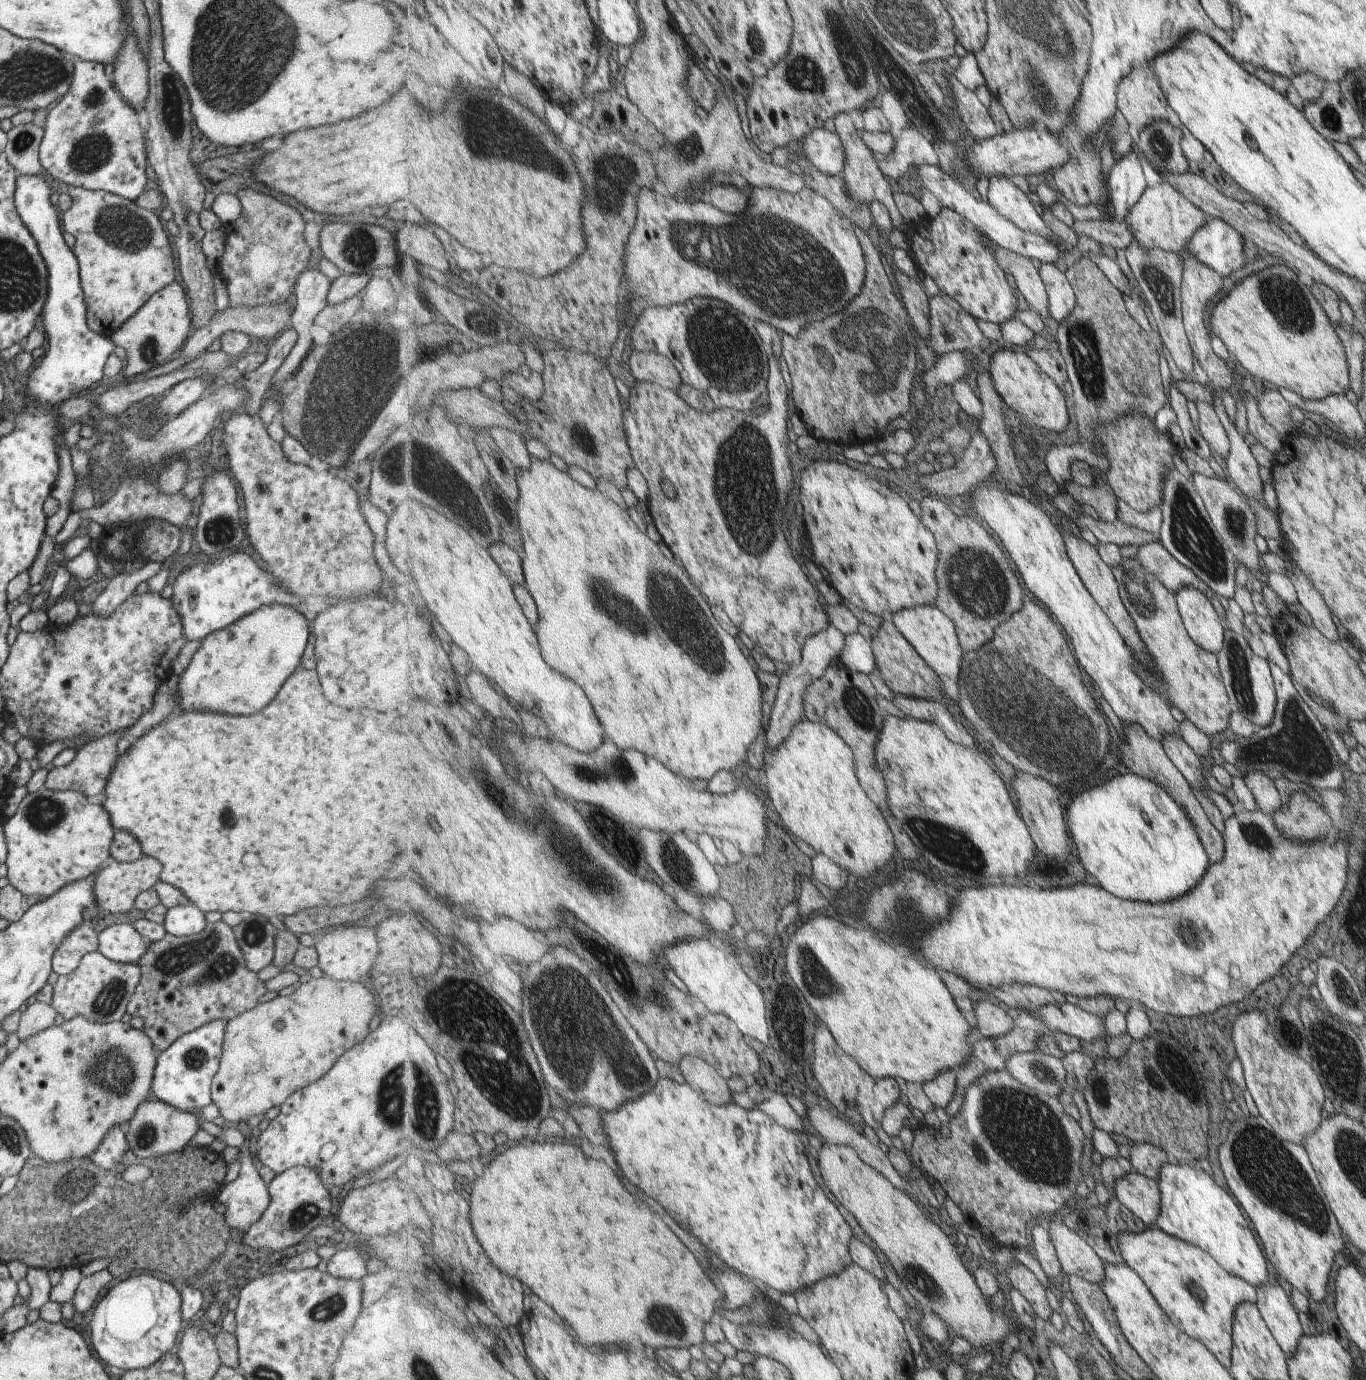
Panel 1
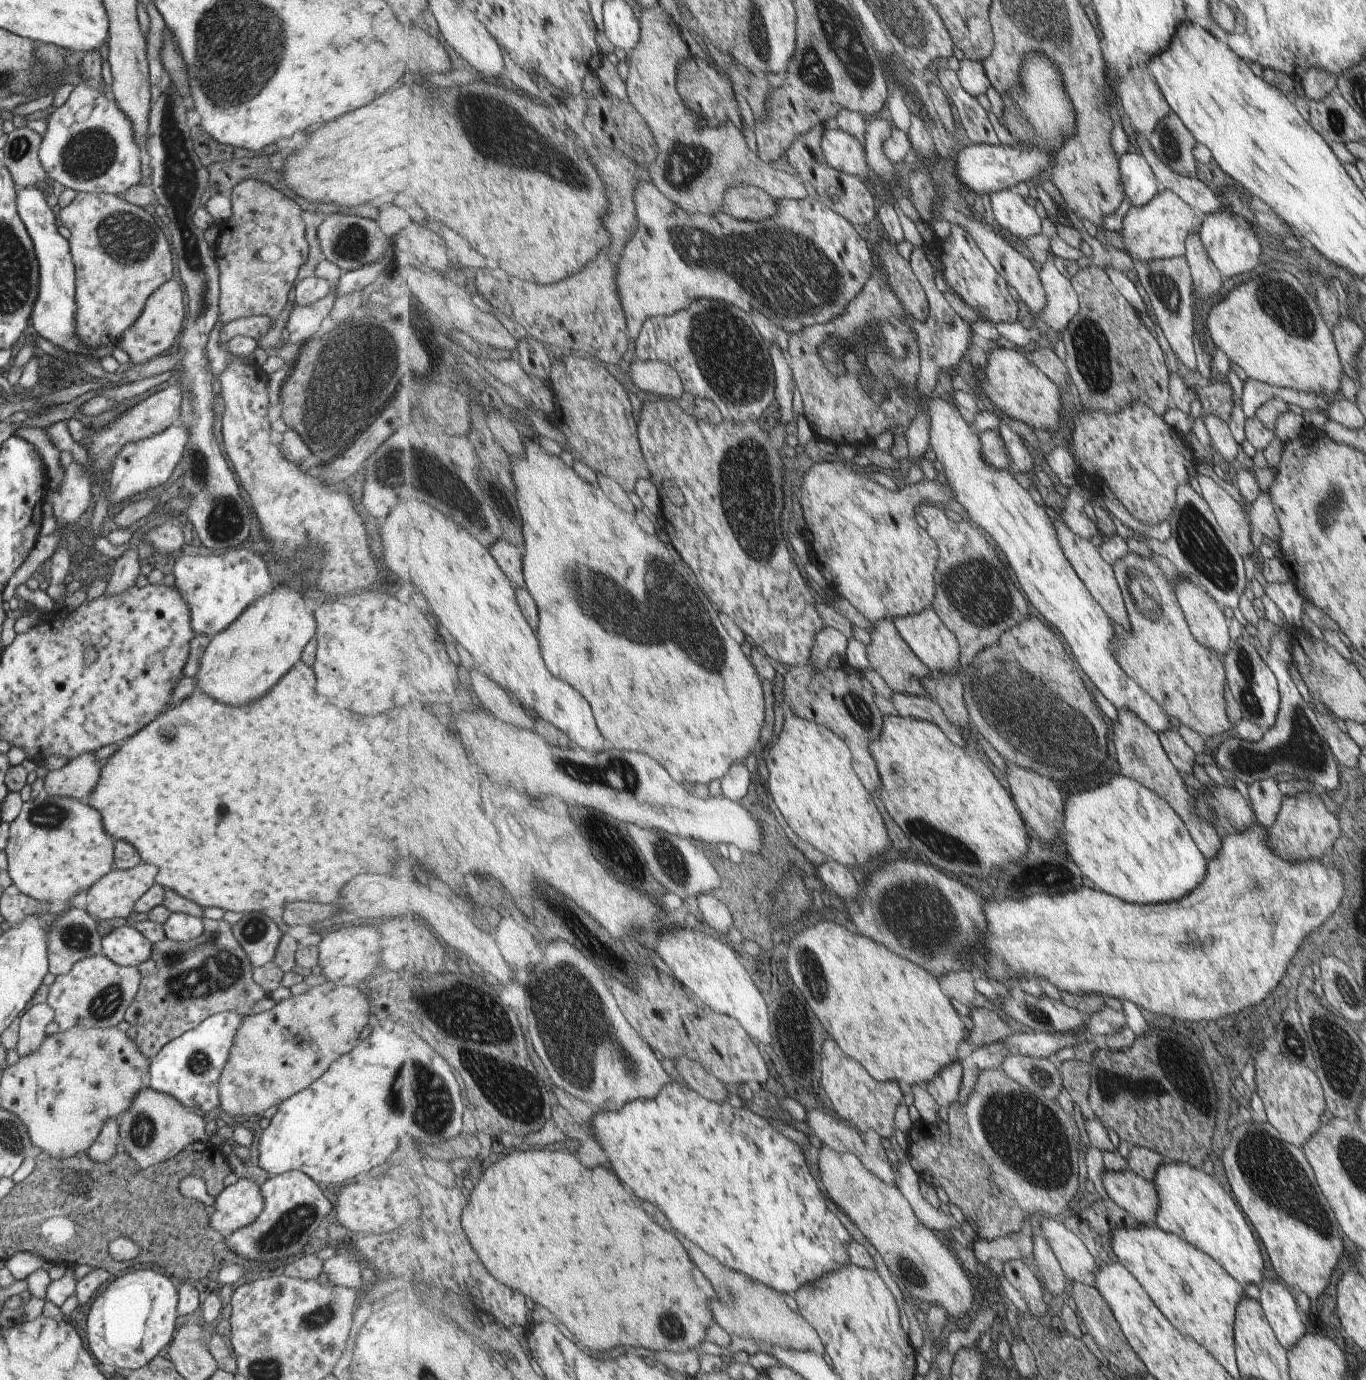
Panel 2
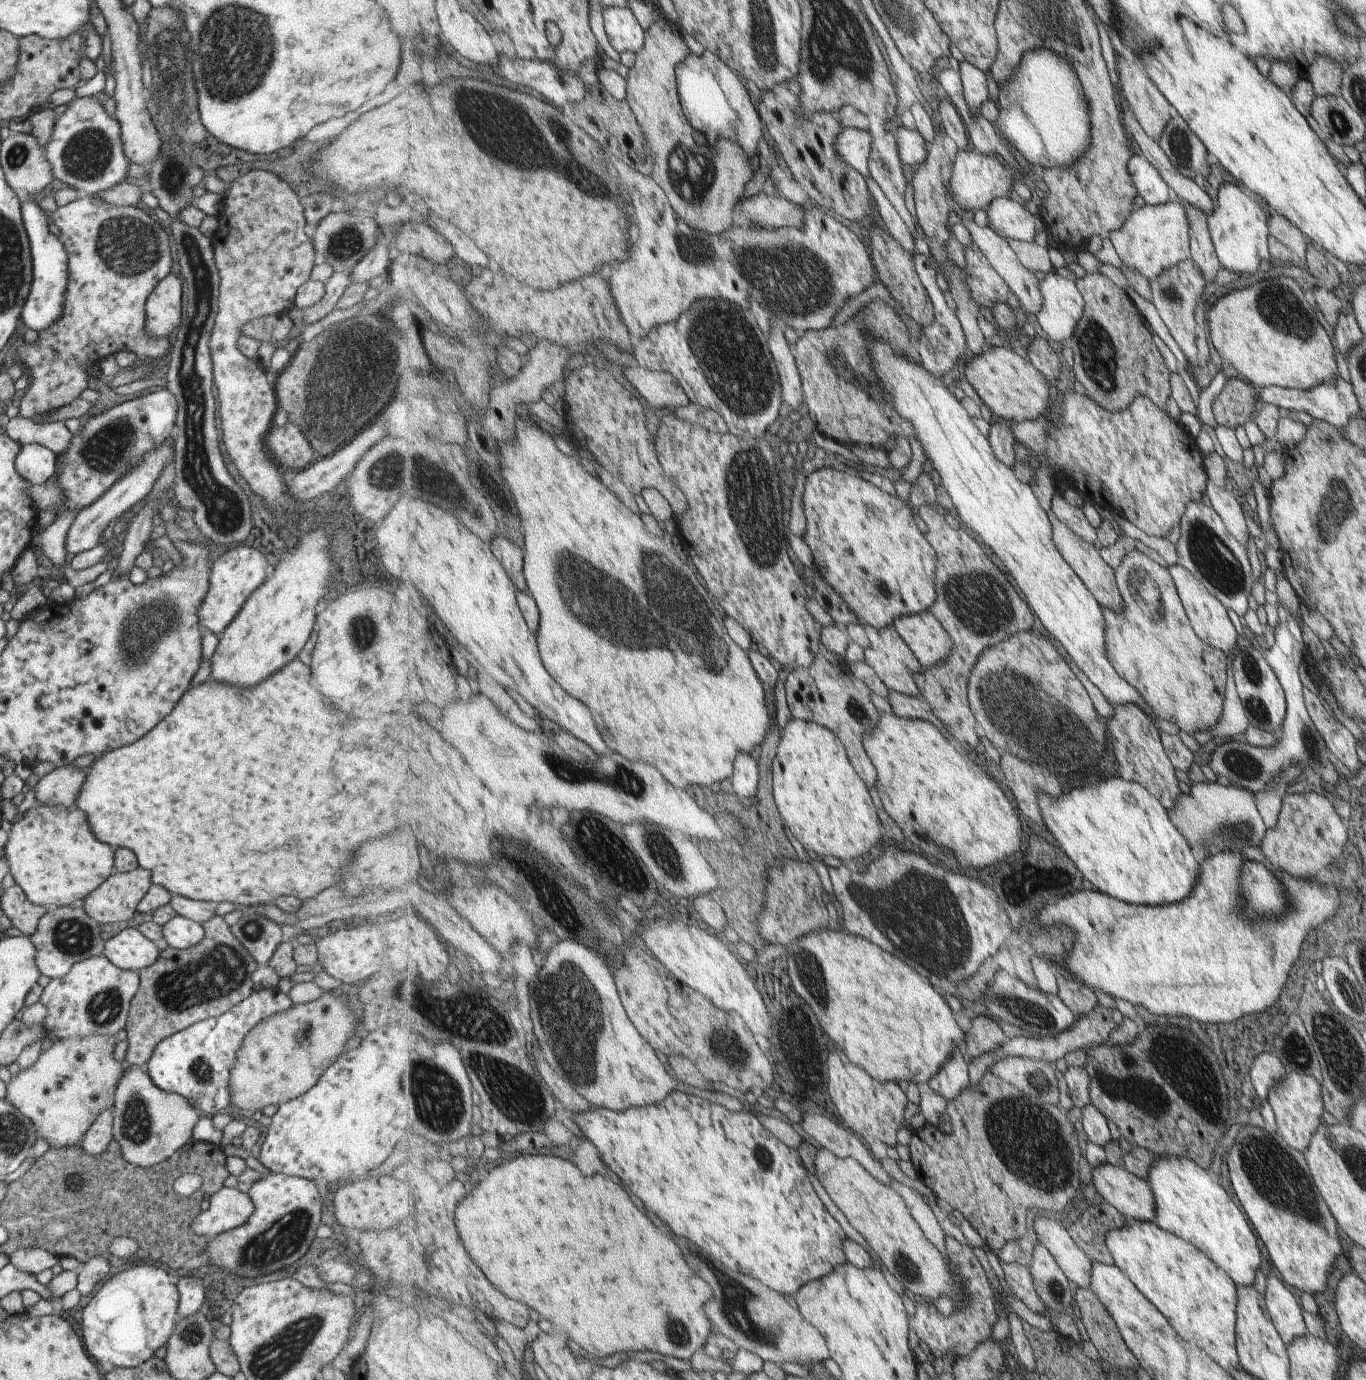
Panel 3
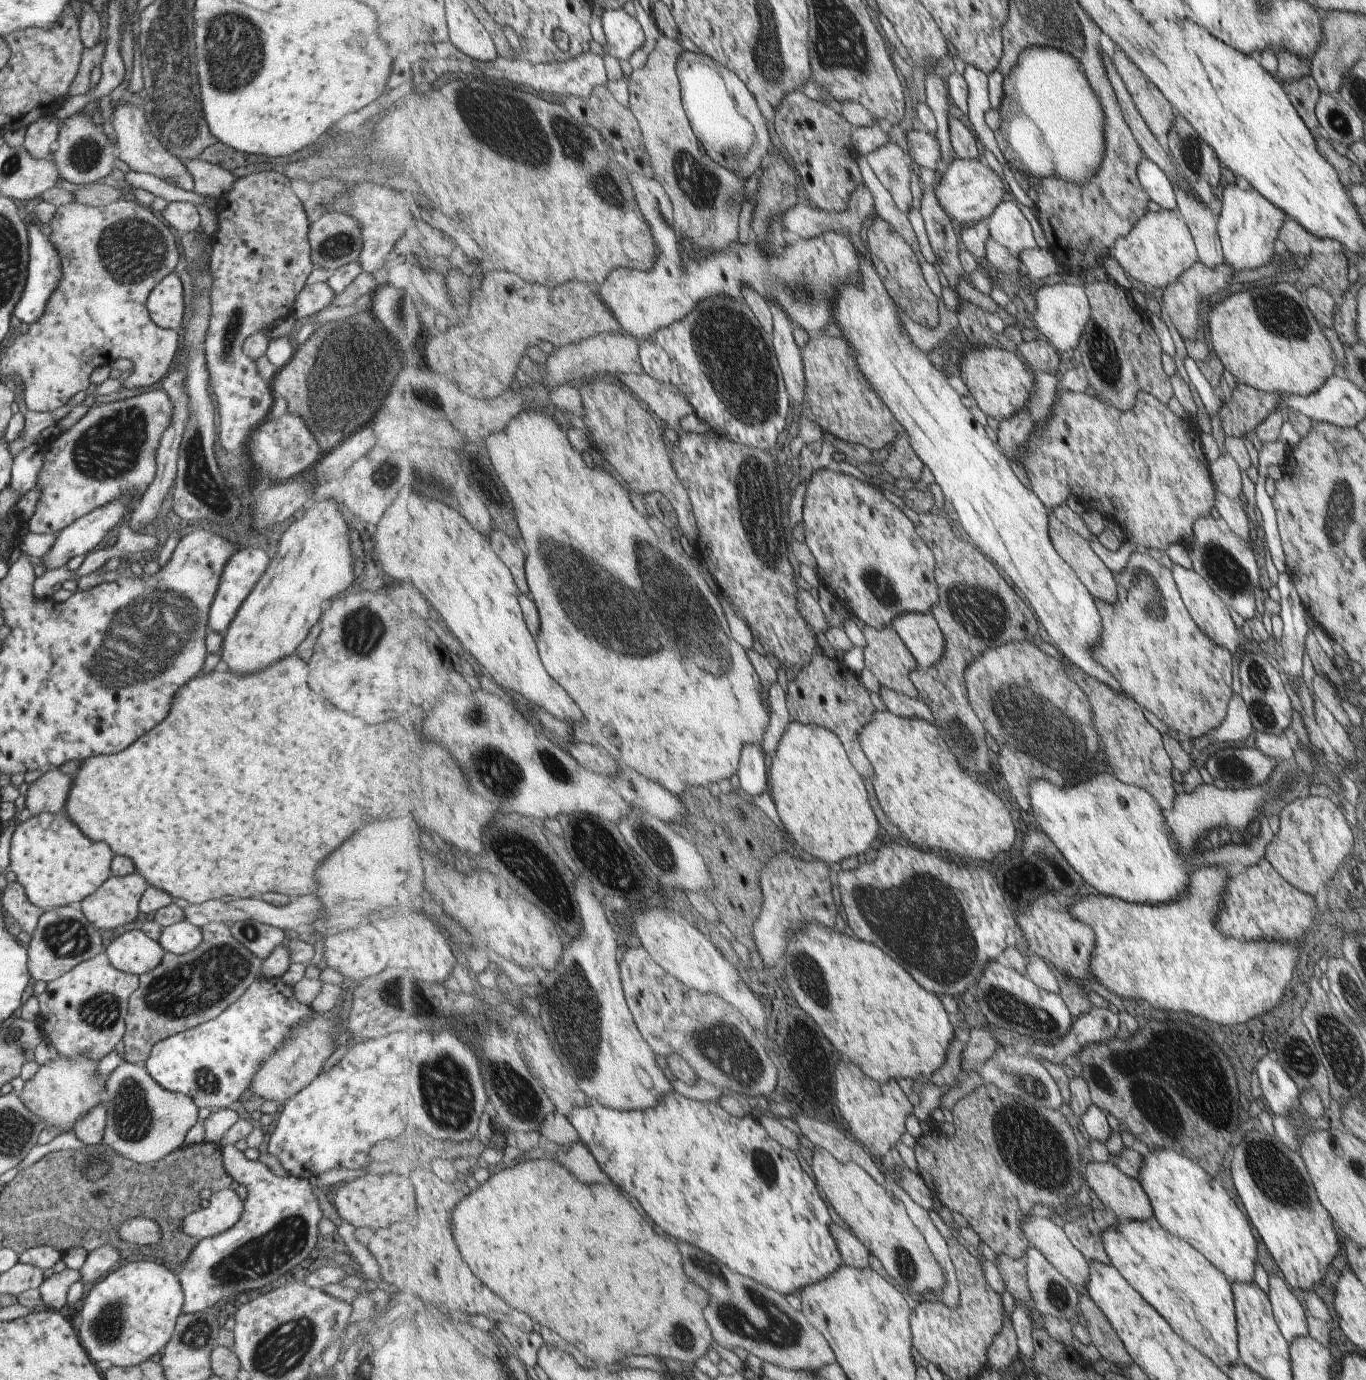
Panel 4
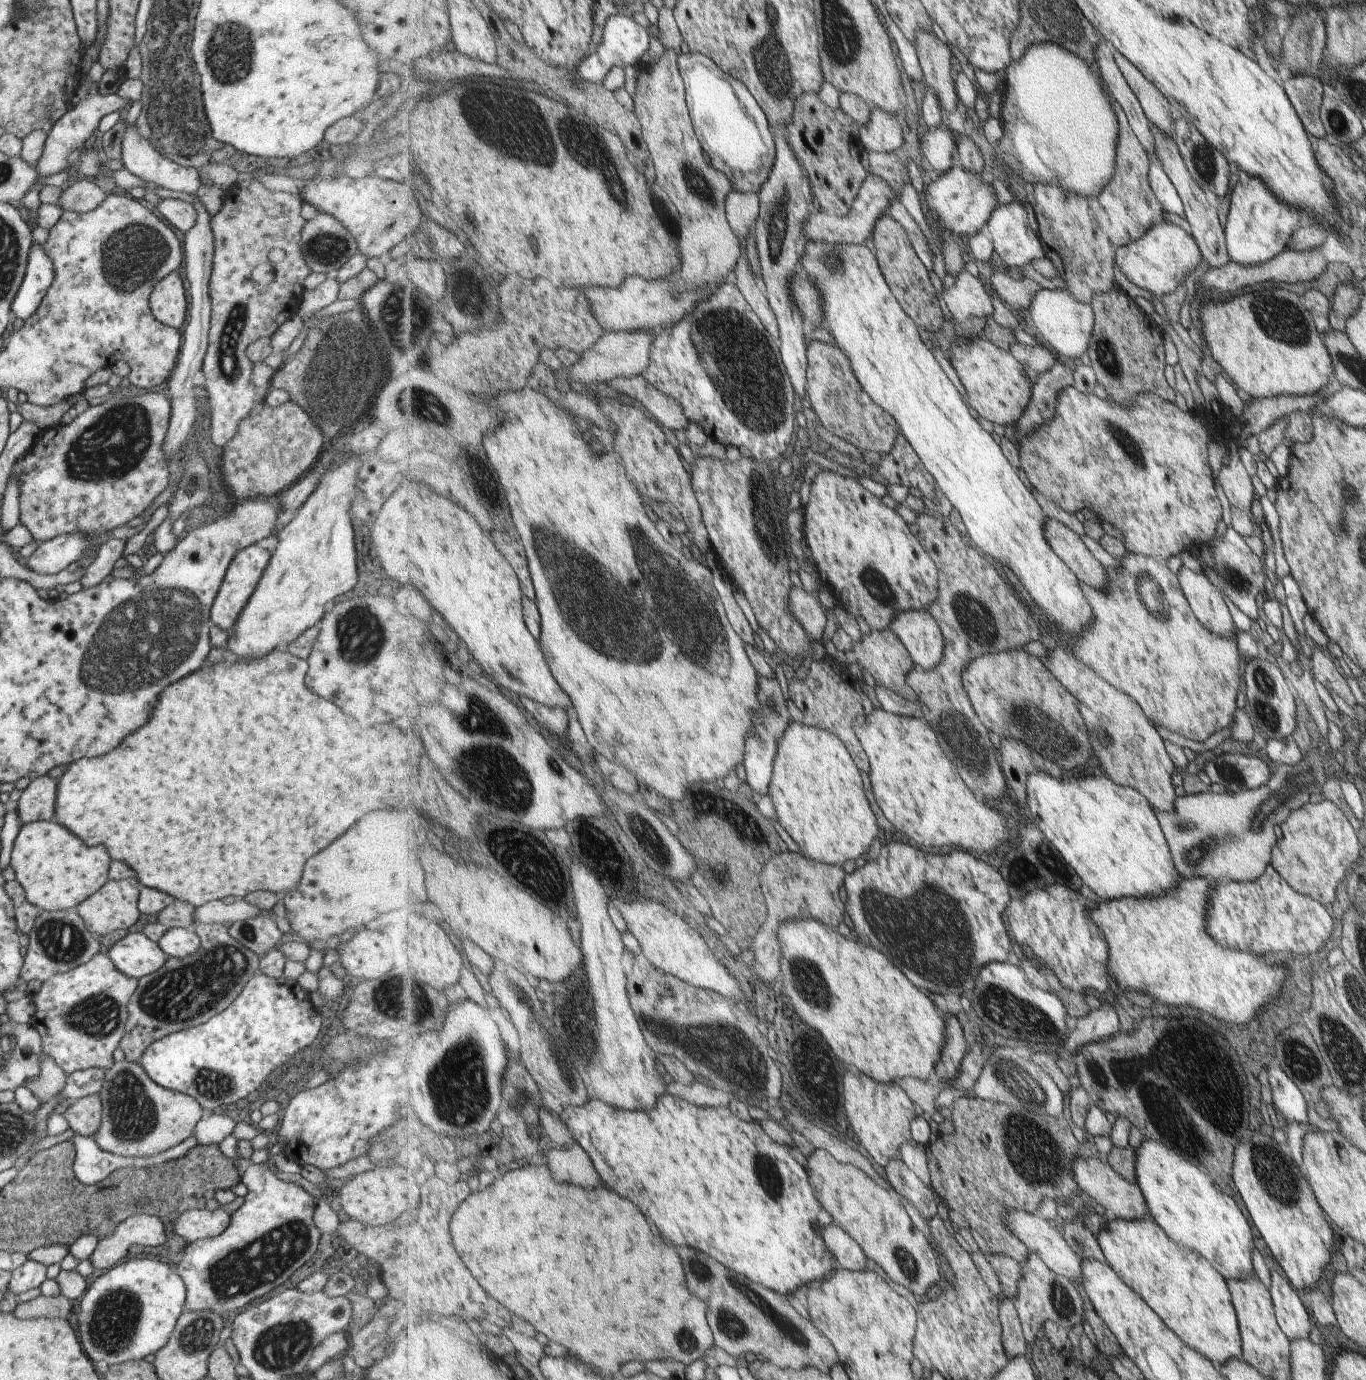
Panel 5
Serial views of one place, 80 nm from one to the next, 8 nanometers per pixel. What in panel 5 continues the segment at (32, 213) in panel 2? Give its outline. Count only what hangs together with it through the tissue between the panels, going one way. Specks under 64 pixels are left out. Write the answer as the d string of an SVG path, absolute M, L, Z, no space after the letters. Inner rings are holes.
M32 243L18 291L11 300L10 310L17 318L25 320L34 313L54 275L50 258L43 247Z

